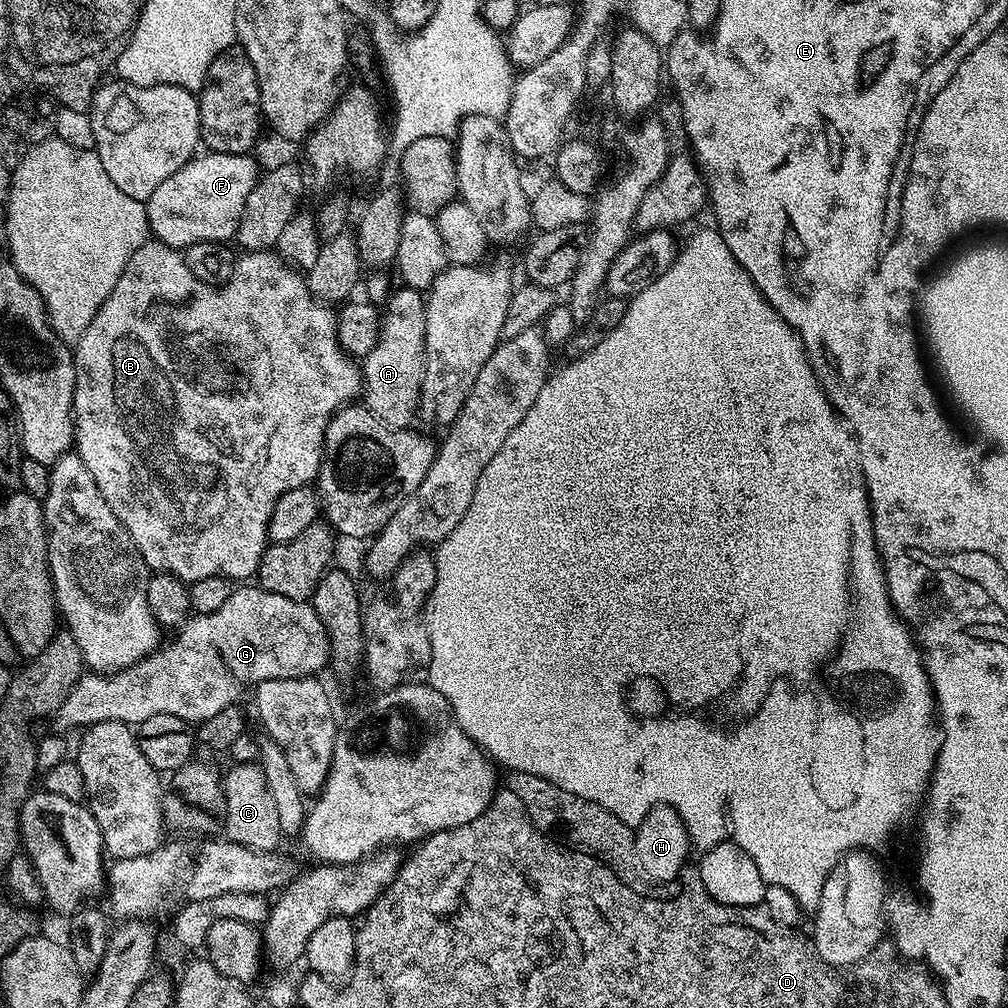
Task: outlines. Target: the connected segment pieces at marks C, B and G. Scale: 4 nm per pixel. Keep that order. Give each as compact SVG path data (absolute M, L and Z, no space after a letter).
M259 763L255 764L232 764L229 772L225 771L222 776L224 785L224 826L223 831L227 839L235 844L241 844L247 848L253 848L256 852L270 852L279 849L282 841L278 814L274 810L274 798L270 798L270 786L266 780L266 774L261 770Z
M155 238L145 240L142 246L138 246L138 250L134 250L134 258L130 258L130 262L126 262L126 270L122 270L122 278L118 278L118 286L114 286L114 290L110 290L110 298L106 298L106 302L102 302L98 314L94 314L94 322L90 322L90 326L86 326L86 334L82 334L82 338L74 346L74 359L76 362L76 389L72 399L74 451L82 458L86 470L90 470L98 490L102 490L102 498L106 498L106 502L110 506L112 513L118 518L118 522L122 522L122 526L130 534L134 546L140 551L141 558L144 559L144 565L153 573L167 574L185 582L201 580L202 578L214 578L215 576L224 576L233 582L244 582L247 581L244 580L247 576L255 577L257 575L260 566L260 556L270 543L268 539L268 523L270 522L270 514L274 510L274 502L278 502L278 498L282 494L286 494L286 490L294 490L295 488L311 485L319 477L320 462L324 454L324 431L330 422L330 418L340 408L353 403L362 392L361 369L358 367L357 361L352 356L347 355L343 348L340 347L339 338L336 334L337 313L313 296L311 290L308 289L307 279L301 273L299 276L298 273L291 272L291 270L296 270L289 267L275 251L245 251L243 255L237 259L236 269L232 277L222 285L213 286L202 282L198 278L194 278L194 274L190 274L190 266L186 266L183 255L177 249L166 246Z
M237 587L226 598L226 603L214 614L193 615L180 625L172 644L165 643L145 660L134 666L121 668L111 674L85 674L70 690L62 706L54 714L60 728L83 730L98 722L122 722L139 726L154 714L174 714L174 718L187 720L196 726L214 718L214 714L231 709L232 704L244 691L262 683L263 680L289 680L303 676L315 677L330 664L328 635L308 600L291 600L282 594L268 592L265 588Z

